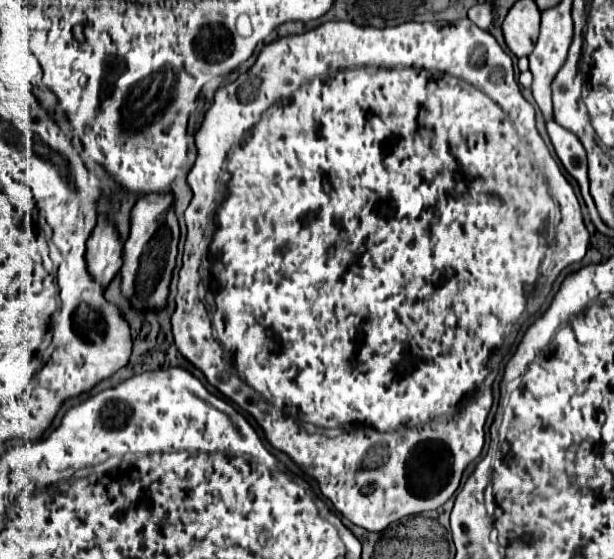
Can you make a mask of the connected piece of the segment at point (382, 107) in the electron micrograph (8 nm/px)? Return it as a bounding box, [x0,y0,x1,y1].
[172,19,590,533]

